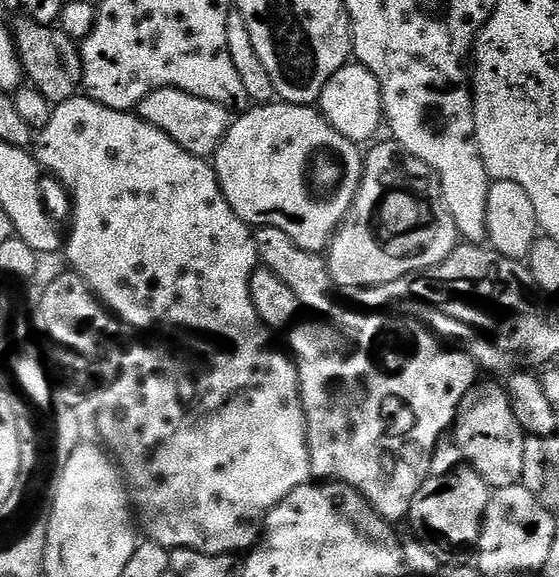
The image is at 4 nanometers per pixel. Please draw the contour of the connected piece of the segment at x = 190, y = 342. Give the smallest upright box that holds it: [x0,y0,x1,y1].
[35,95,311,554]

